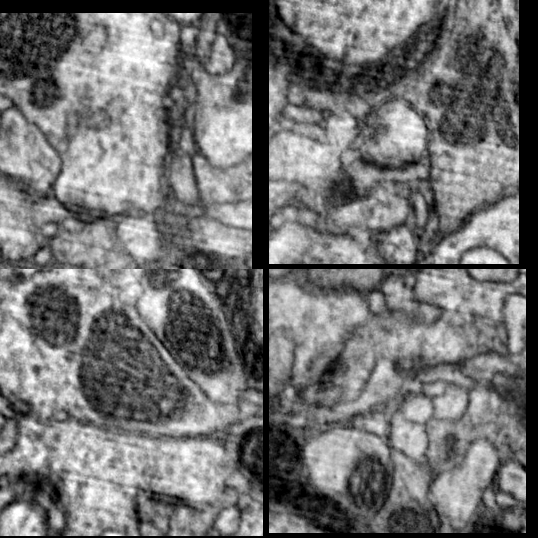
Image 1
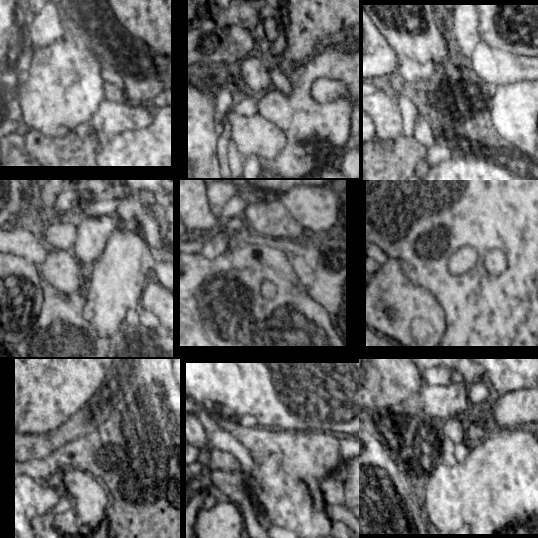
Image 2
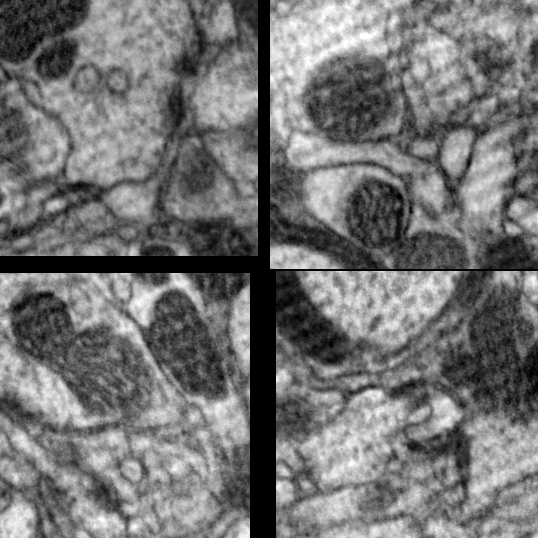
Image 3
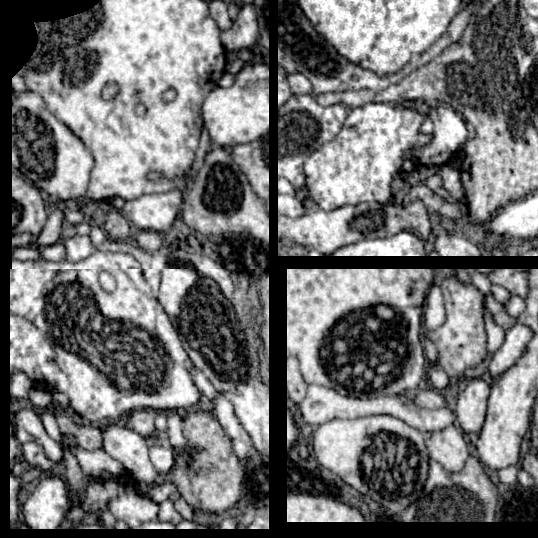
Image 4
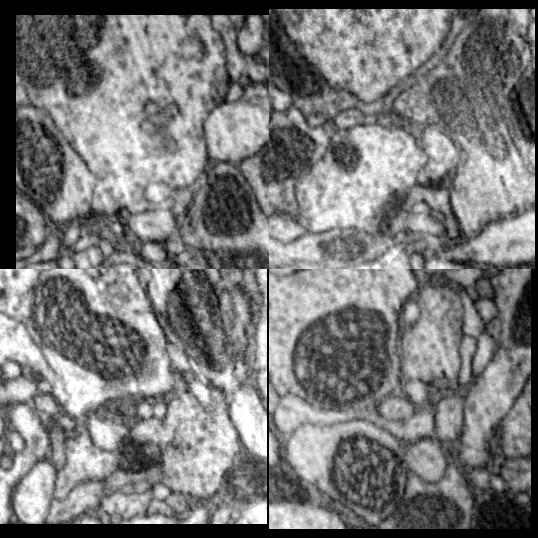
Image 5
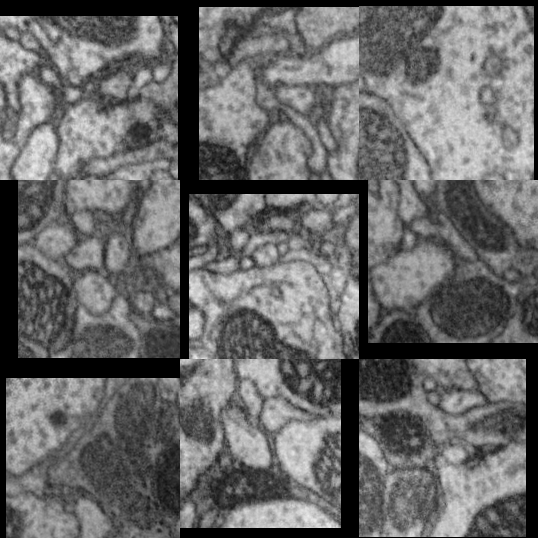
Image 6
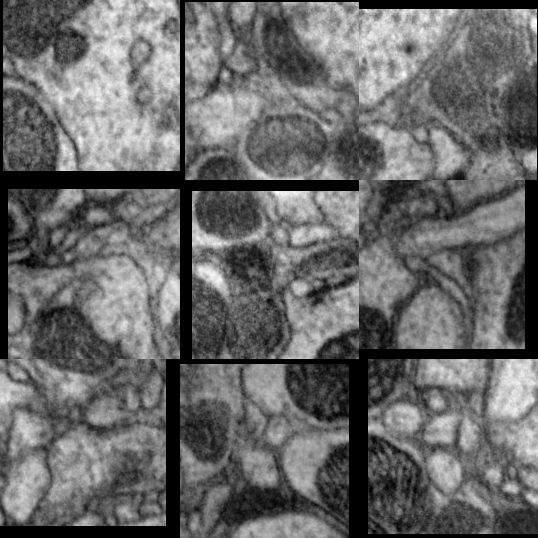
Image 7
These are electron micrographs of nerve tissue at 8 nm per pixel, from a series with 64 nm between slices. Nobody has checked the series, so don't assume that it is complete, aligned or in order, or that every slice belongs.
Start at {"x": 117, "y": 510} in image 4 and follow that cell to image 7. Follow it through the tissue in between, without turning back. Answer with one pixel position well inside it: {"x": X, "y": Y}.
{"x": 126, "y": 512}

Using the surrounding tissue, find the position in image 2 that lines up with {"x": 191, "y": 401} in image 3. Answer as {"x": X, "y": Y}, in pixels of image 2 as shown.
{"x": 393, "y": 43}

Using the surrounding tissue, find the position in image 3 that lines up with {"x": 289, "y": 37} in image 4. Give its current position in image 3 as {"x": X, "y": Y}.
{"x": 287, "y": 320}

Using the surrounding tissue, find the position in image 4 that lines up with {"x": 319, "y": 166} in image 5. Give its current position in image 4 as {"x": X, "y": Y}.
{"x": 332, "y": 145}

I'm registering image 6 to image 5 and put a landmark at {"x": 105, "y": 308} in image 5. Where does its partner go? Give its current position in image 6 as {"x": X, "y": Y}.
{"x": 295, "y": 338}

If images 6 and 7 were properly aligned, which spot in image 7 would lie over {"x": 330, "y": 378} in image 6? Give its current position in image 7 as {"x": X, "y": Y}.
{"x": 337, "y": 394}

